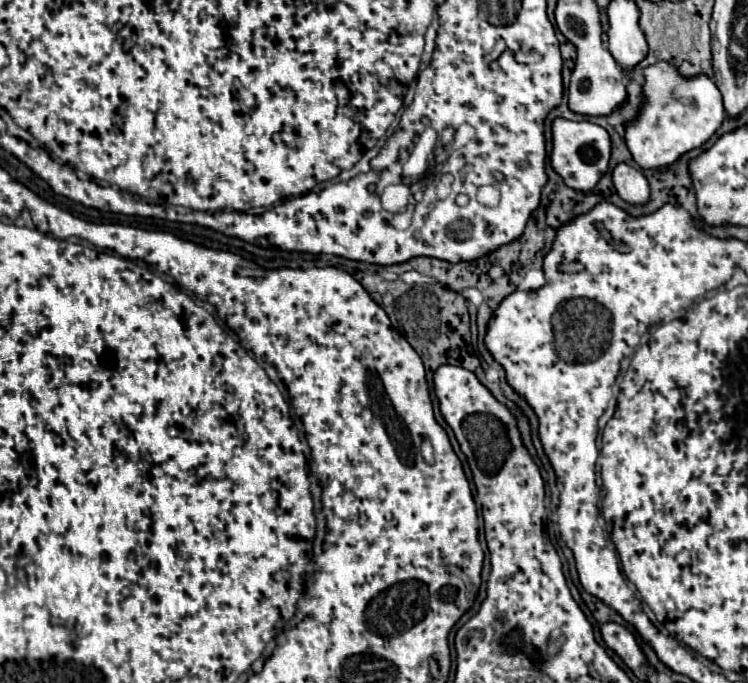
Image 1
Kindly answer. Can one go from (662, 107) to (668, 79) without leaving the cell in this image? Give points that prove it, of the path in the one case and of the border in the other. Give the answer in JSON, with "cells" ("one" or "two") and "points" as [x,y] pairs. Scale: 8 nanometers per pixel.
{"cells":"one","points":[[664,93]]}

